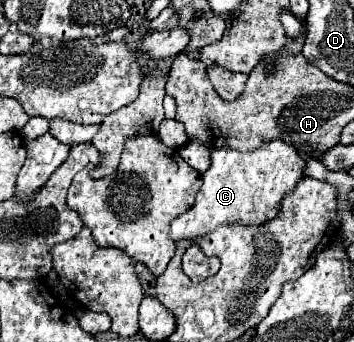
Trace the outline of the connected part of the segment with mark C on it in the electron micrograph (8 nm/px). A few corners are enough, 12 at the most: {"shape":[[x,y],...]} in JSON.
{"shape":[[221,147],[169,237],[191,241],[183,271],[217,271],[197,239],[219,225],[265,225],[305,177],[295,147]]}

